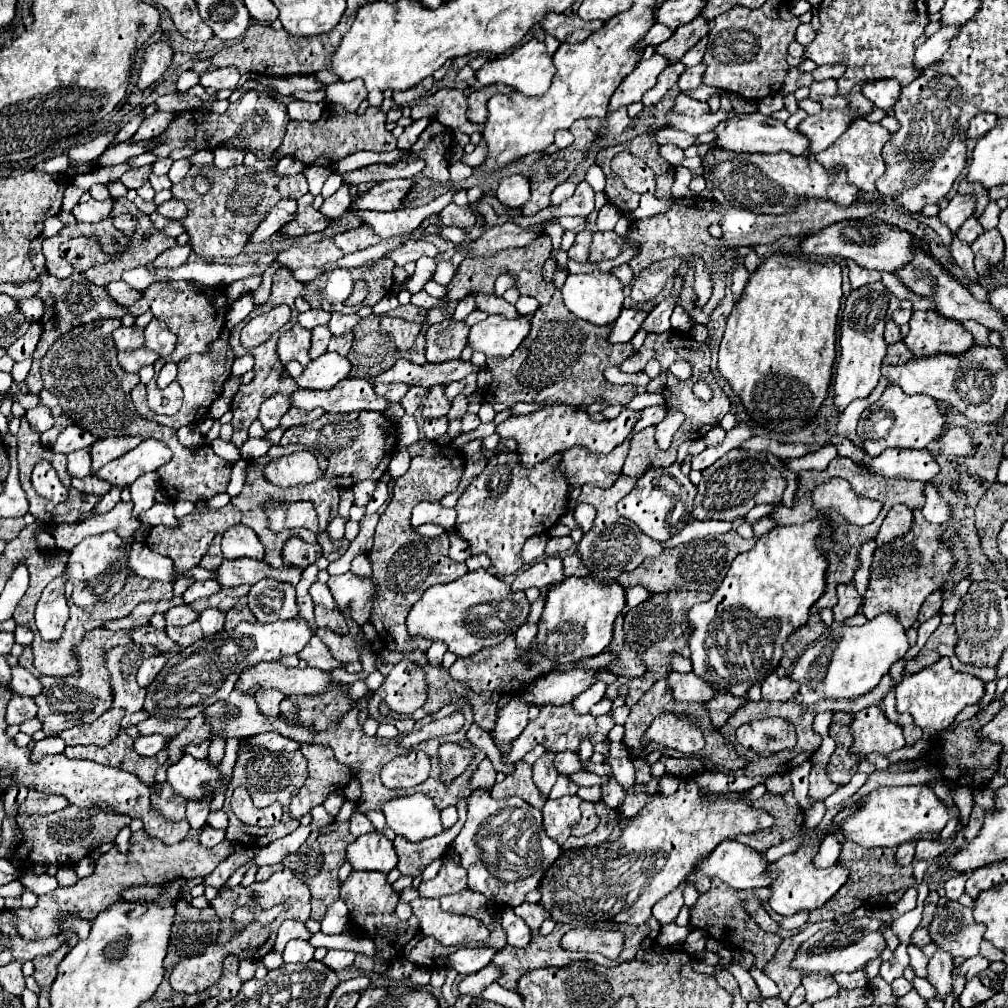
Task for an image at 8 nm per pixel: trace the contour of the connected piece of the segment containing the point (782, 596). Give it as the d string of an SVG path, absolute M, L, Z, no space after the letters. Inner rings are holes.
M811 520L803 526L777 526L771 532L763 534L749 552L739 554L731 562L723 584L715 590L711 600L705 604L695 604L689 610L687 618L691 628L689 648L691 648L693 672L699 678L705 678L705 682L709 682L713 690L717 692L729 690L729 694L745 696L753 684L763 682L763 678L767 678L779 666L779 660L783 658L783 644L801 626L805 626L809 618L809 608L819 600L825 588L827 566L825 566L823 552L817 548L817 536L819 536L821 524L823 520ZM711 646L719 646L719 650L723 650L721 656L725 662L725 678L721 678L709 664L707 652Z

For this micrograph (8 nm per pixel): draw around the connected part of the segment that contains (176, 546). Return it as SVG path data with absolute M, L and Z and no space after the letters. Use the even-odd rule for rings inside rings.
M231 502L219 510L197 510L197 512L193 510L191 514L187 514L183 518L183 526L177 530L167 528L167 526L155 526L147 536L147 546L163 556L173 558L175 570L185 572L201 562L201 558L205 556L205 550L209 548L215 534L223 534L225 530L229 530L231 526L235 526L239 522L241 522L241 512Z

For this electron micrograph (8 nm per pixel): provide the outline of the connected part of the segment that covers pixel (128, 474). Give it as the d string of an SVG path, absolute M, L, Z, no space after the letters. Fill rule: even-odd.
M143 440L141 446L129 450L121 458L109 462L99 472L95 472L97 478L107 480L113 486L129 486L139 476L157 470L165 462L169 462L171 450L159 442L159 440Z

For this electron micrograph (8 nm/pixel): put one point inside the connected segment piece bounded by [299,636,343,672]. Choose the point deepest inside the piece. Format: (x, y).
(316, 654)

